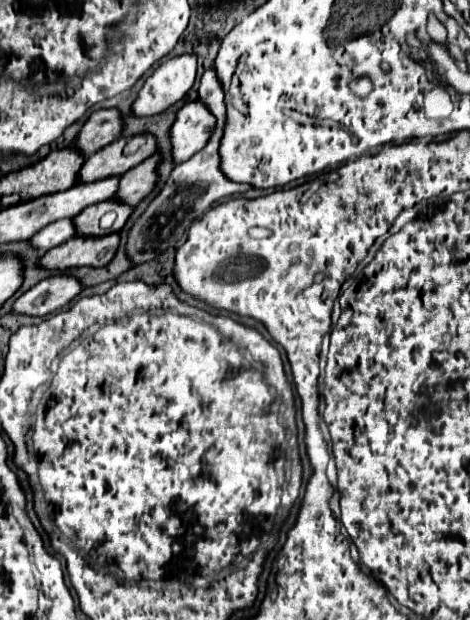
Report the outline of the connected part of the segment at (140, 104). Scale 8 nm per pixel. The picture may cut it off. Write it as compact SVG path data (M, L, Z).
M182 53L162 61L144 81L138 99L132 105L134 115L158 115L180 101L194 85L196 67L198 57L194 53Z

